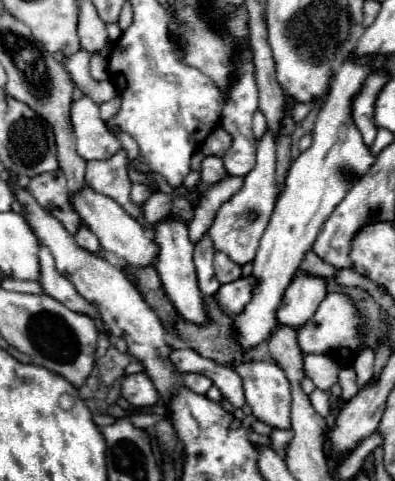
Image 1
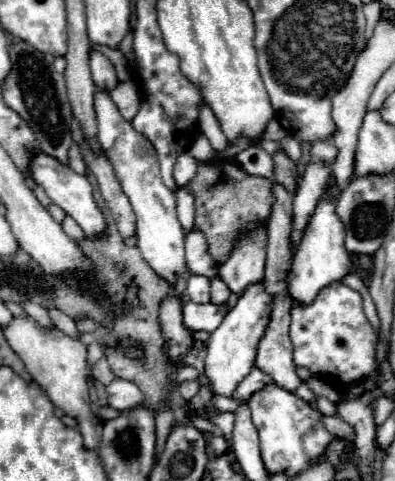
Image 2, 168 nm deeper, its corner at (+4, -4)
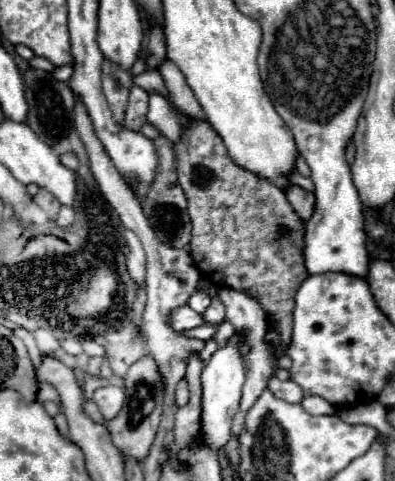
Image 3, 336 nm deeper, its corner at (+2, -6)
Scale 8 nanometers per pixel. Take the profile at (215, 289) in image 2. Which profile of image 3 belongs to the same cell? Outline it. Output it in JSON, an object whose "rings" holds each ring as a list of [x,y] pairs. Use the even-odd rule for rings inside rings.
{"rings":[[[219,298],[211,300],[211,306],[203,312],[203,324],[221,324],[225,320],[225,306]]]}

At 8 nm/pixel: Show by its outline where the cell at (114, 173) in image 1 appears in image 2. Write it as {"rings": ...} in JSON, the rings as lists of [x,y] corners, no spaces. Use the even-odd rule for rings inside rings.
{"rings":[[[77,146],[69,150],[69,168],[71,168],[73,172],[81,174],[81,176],[87,176],[85,162],[83,162],[83,158],[81,158],[81,152],[79,152],[79,148],[77,148]]]}

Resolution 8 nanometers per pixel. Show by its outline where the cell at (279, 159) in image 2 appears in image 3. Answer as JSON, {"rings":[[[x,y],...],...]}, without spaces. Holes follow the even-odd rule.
{"rings":[[[289,186],[285,190],[285,194],[287,194],[287,200],[291,202],[291,206],[295,208],[295,212],[299,214],[299,218],[303,222],[307,222],[313,216],[313,210],[315,210],[315,194],[305,192],[299,186]]]}

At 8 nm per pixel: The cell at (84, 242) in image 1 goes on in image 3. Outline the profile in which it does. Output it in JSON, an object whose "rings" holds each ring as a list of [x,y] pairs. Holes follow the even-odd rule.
{"rings":[[[61,206],[61,210],[59,210],[55,222],[57,222],[57,226],[61,226],[61,228],[71,226],[71,224],[75,222],[75,212],[73,212],[73,208],[69,208],[69,206]]]}

